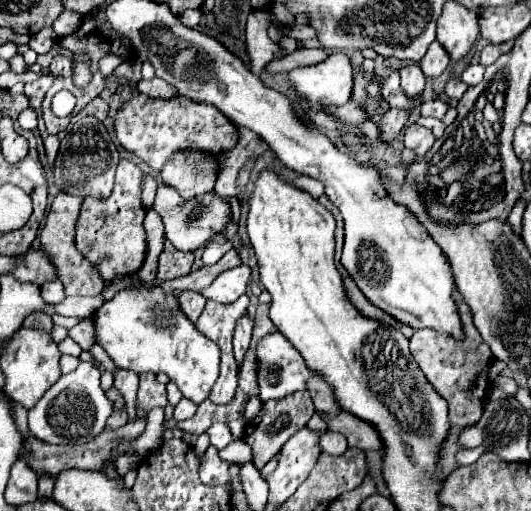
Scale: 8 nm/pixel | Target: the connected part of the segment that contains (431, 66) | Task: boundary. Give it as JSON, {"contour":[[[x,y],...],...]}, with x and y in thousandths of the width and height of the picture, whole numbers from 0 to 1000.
{"contour":[[[815,82],[789,125],[793,125],[800,153],[823,153],[846,129],[846,106],[838,102],[838,94],[827,82]]]}

